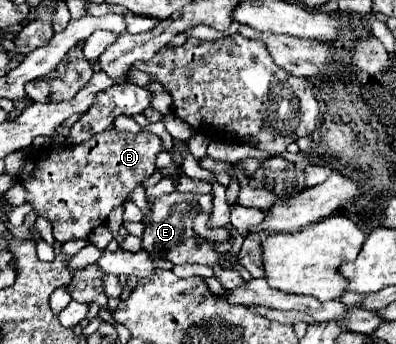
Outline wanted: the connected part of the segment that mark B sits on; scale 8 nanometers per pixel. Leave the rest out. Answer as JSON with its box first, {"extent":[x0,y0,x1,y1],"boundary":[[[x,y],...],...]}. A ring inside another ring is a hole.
{"extent":[18,124,162,242],"boundary":[[[110,124],[104,132],[94,134],[90,140],[82,144],[56,144],[32,150],[24,160],[24,168],[20,168],[18,180],[26,190],[26,204],[30,204],[38,216],[46,218],[52,224],[54,238],[58,242],[68,242],[72,238],[88,238],[92,228],[100,226],[114,206],[124,204],[128,200],[128,194],[154,174],[154,160],[162,150],[162,142],[156,134],[118,132],[114,124]]]}

